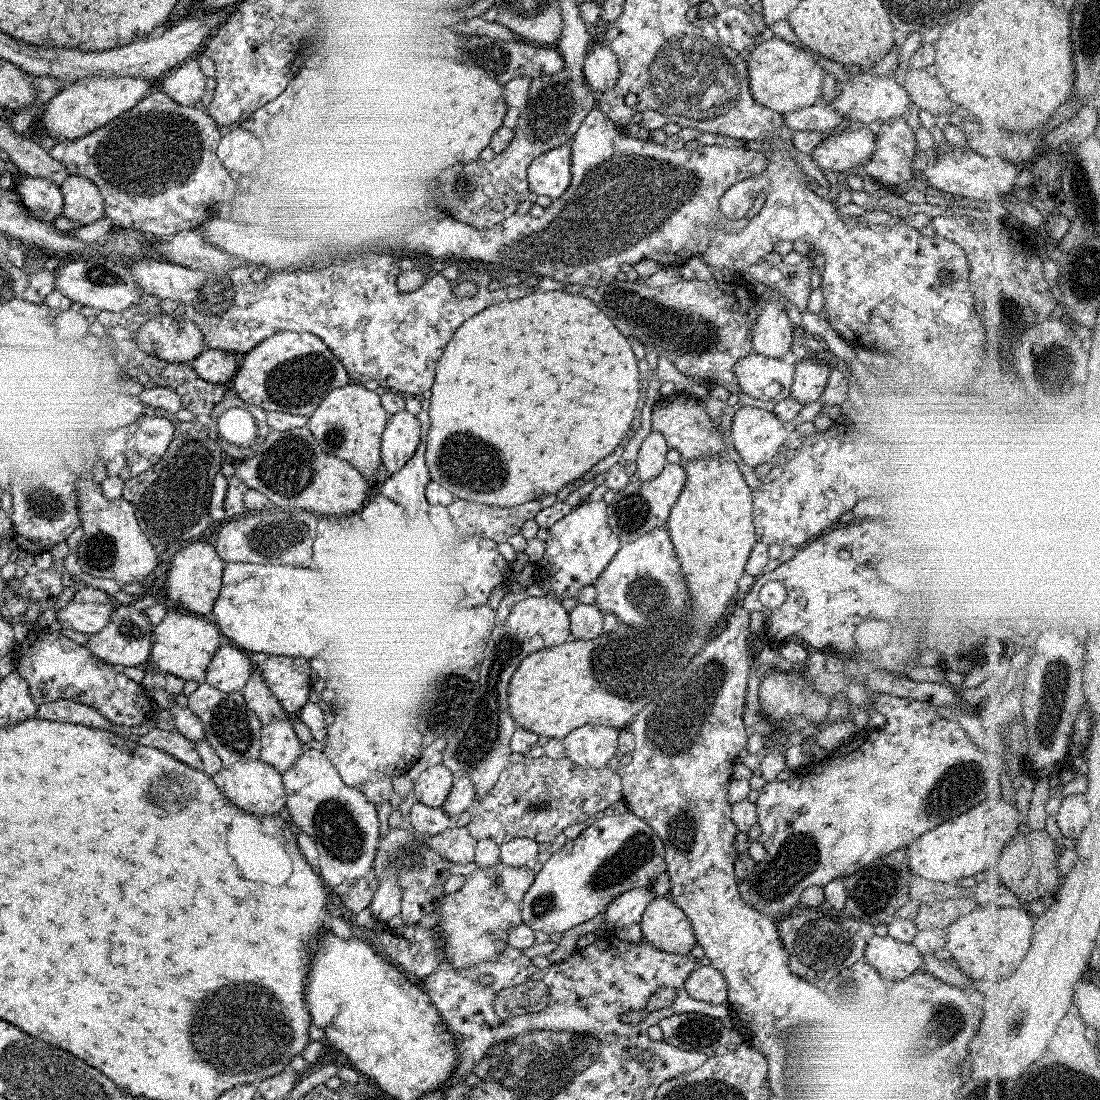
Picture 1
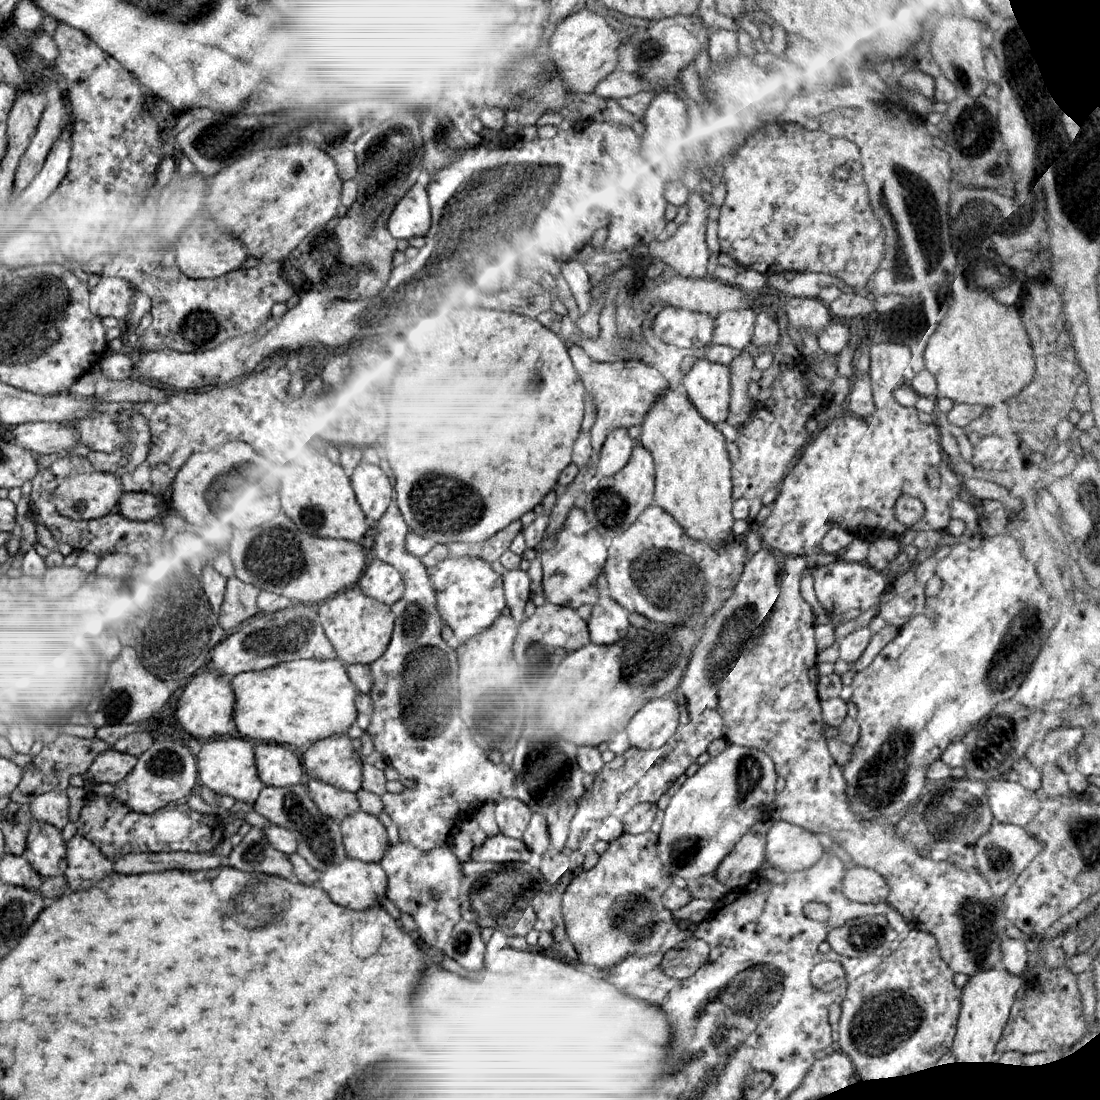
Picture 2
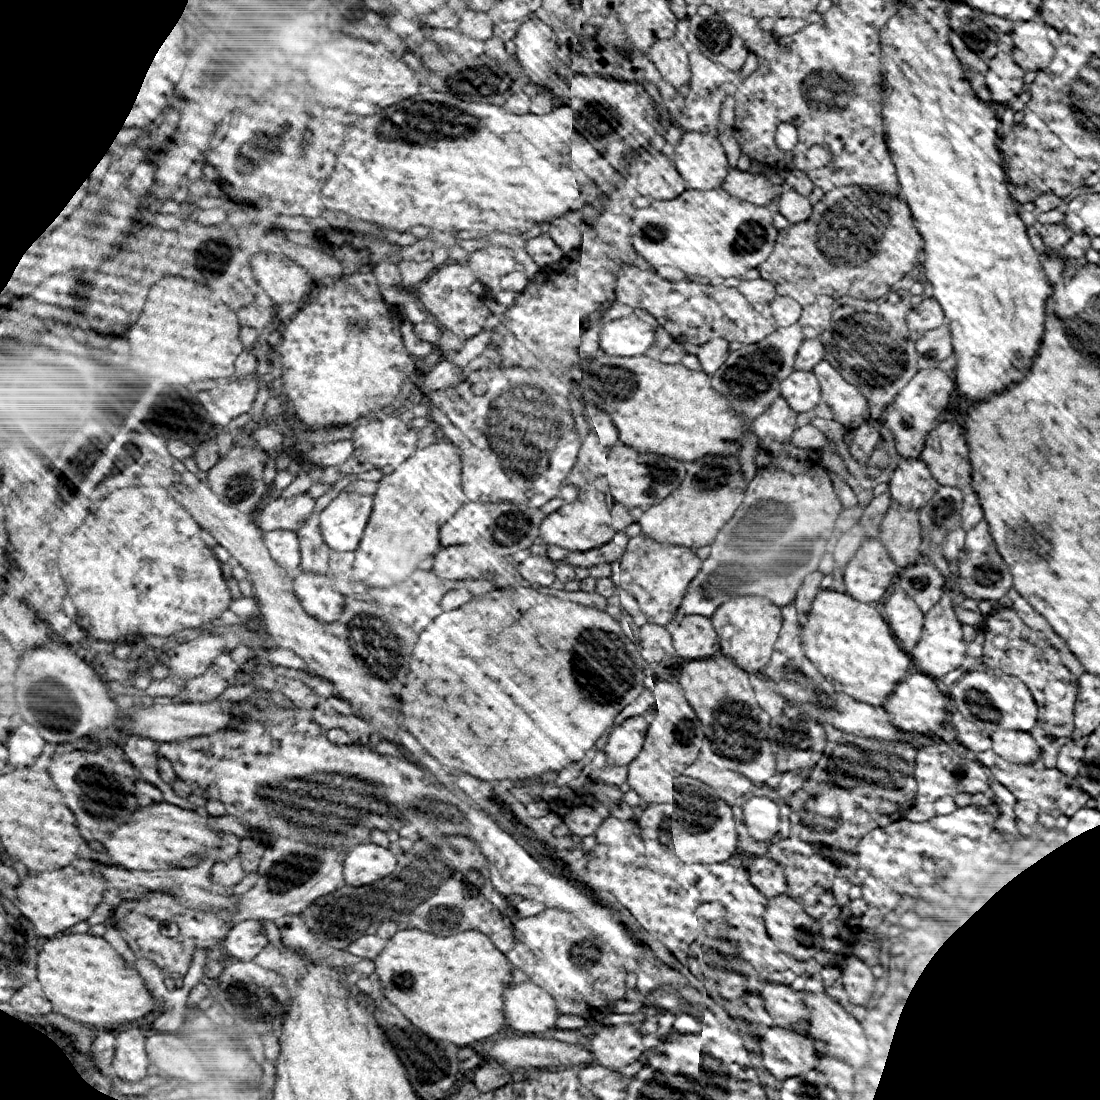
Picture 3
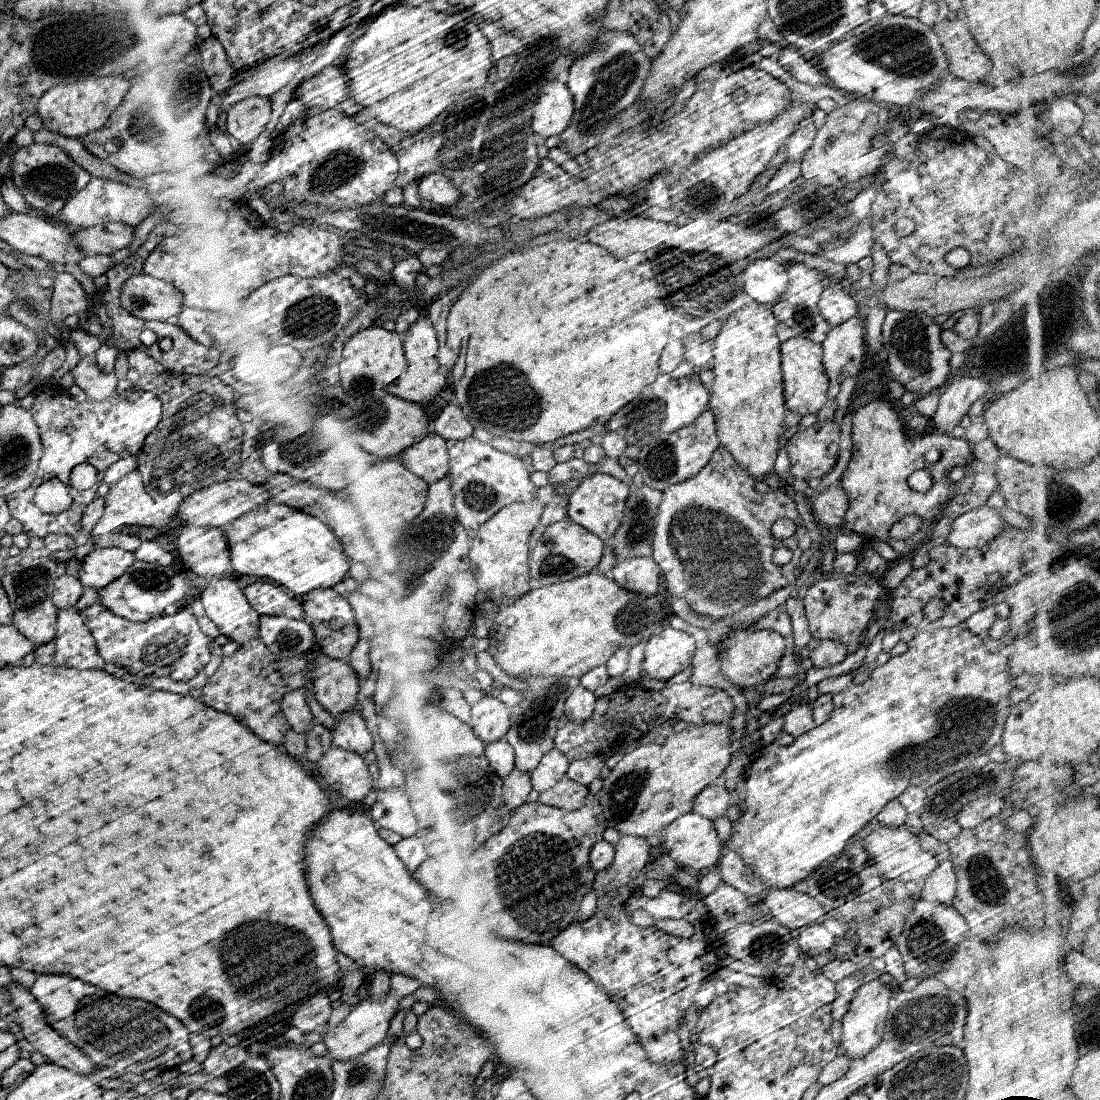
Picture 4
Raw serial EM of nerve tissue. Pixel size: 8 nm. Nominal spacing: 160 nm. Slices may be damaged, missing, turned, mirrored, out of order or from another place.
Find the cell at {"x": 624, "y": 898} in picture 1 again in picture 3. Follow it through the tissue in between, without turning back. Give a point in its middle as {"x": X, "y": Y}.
{"x": 760, "y": 188}

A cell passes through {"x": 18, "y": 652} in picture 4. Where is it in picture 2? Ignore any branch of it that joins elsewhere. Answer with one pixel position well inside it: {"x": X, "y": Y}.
{"x": 0, "y": 917}

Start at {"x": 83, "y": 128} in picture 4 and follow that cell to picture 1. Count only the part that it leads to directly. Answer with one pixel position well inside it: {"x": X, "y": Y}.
{"x": 75, "y": 112}

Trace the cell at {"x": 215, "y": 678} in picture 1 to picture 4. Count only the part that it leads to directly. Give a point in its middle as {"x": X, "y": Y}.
{"x": 271, "y": 600}

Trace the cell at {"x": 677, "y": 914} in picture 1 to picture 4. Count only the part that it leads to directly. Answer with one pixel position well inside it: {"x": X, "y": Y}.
{"x": 692, "y": 841}

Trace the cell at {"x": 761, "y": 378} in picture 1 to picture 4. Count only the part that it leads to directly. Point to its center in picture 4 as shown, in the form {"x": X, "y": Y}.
{"x": 764, "y": 280}

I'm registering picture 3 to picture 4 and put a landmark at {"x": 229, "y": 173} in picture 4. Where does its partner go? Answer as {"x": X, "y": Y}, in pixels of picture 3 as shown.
{"x": 670, "y": 1006}

